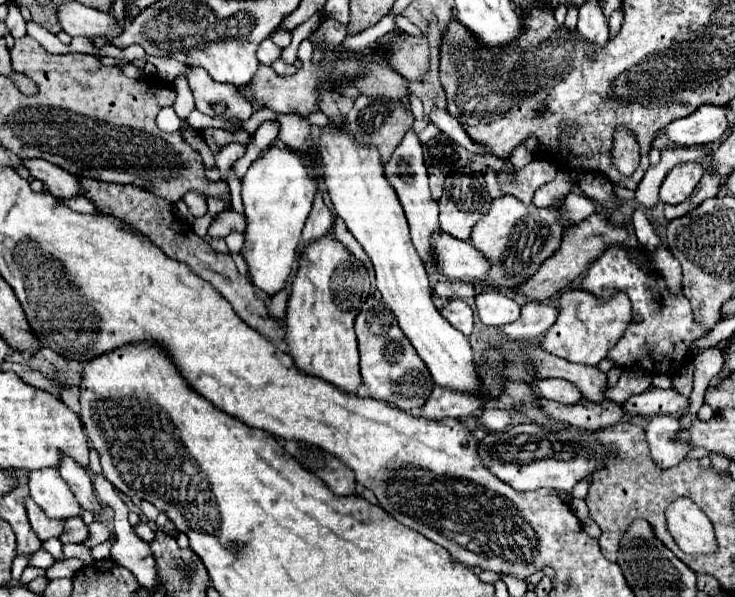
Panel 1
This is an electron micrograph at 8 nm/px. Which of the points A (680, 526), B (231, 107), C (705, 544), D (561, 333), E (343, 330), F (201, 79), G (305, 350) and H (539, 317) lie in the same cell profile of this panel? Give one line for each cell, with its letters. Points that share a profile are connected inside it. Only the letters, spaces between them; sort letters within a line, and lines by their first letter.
A C
B F
D
E G
H

